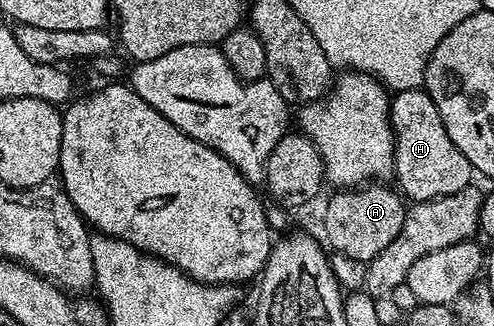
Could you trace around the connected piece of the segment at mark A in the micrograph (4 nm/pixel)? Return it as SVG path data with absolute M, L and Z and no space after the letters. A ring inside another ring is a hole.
M364 184L340 189L323 210L322 237L325 242L327 237L326 245L334 253L369 263L381 256L391 241L397 240L397 232L401 232L401 224L405 224L407 207L408 203L401 197L400 191L395 188L390 190L387 184Z

